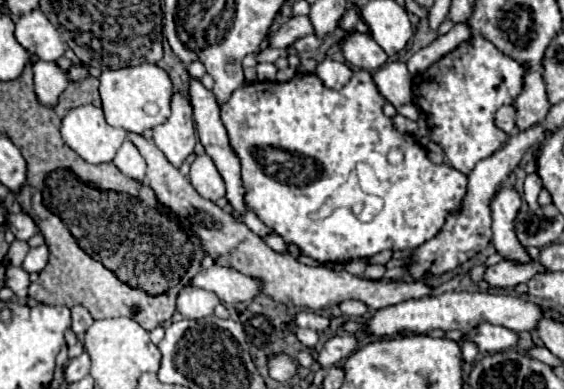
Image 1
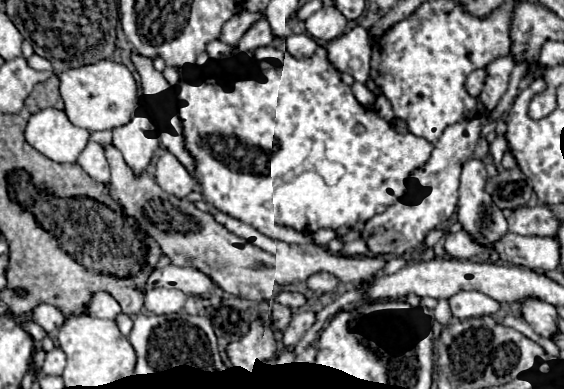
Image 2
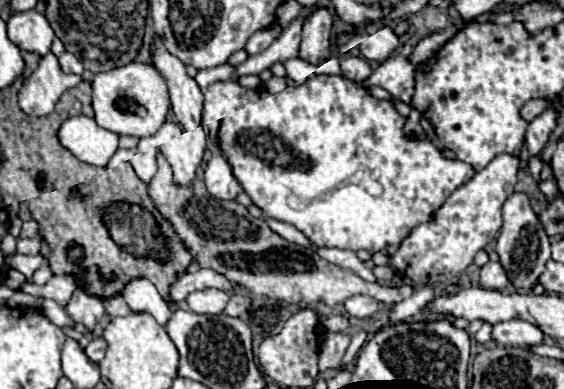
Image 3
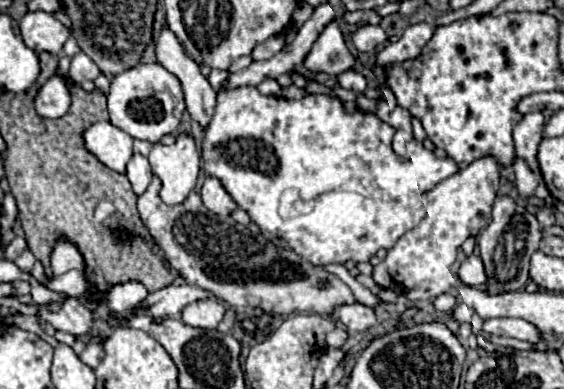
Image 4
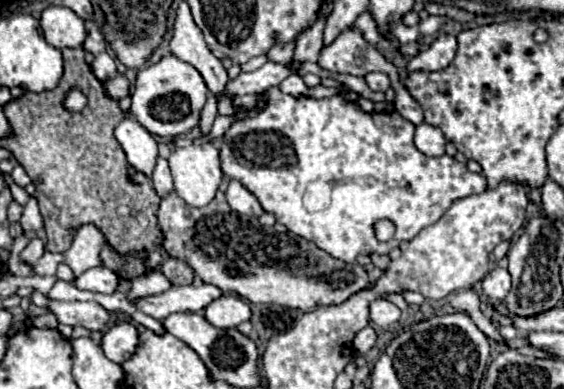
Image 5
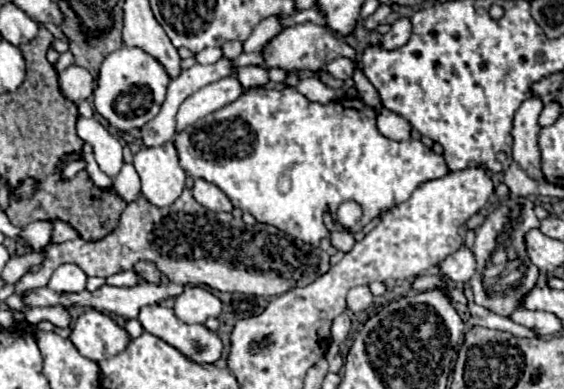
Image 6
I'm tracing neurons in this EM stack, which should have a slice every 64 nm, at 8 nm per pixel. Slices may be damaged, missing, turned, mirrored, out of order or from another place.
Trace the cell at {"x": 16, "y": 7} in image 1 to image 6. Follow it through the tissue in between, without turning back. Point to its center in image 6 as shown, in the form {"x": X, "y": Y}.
{"x": 38, "y": 2}

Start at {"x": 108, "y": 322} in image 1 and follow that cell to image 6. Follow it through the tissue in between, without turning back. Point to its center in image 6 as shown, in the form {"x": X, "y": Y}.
{"x": 150, "y": 371}

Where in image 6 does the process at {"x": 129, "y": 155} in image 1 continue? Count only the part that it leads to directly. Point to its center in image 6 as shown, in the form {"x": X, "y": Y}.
{"x": 127, "y": 185}

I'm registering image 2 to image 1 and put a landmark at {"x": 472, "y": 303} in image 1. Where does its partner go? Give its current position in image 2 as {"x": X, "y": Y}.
{"x": 442, "y": 271}

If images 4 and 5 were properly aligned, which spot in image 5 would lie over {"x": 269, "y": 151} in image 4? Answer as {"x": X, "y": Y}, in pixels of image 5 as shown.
{"x": 291, "y": 149}

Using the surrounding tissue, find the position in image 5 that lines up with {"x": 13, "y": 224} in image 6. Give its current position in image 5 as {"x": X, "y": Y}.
{"x": 47, "y": 222}

